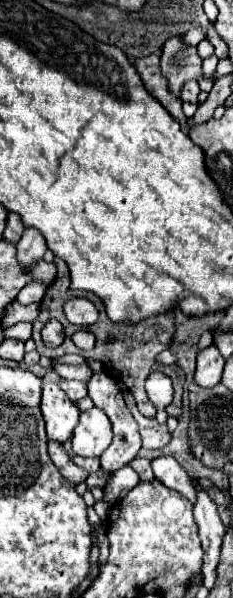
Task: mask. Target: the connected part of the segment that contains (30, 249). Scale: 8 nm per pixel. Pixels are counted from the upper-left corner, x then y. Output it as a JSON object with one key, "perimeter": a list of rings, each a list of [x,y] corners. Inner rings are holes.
{"perimeter":[[[26,228],[20,242],[16,244],[16,258],[18,258],[18,264],[24,268],[24,270],[30,270],[32,264],[36,264],[38,260],[42,260],[46,252],[46,240],[44,236],[34,230],[34,228]]]}

